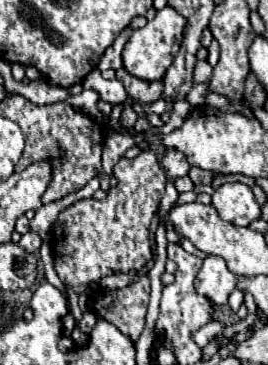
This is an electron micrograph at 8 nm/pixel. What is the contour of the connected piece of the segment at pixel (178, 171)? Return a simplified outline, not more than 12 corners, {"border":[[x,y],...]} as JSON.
{"border":[[167,149],[161,165],[171,183],[191,169],[185,153]]}

